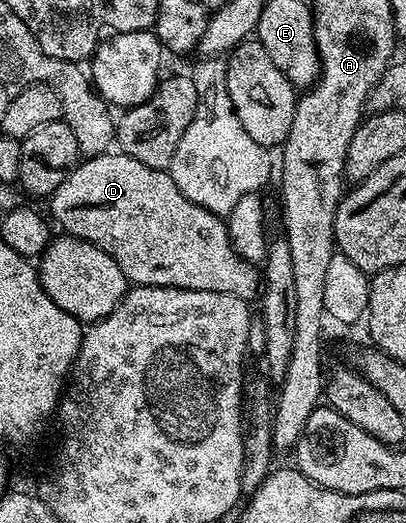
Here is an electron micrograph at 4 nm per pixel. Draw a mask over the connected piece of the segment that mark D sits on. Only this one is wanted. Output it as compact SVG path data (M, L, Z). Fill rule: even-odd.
M105 153L103 155L93 155L77 162L76 168L54 189L54 193L47 200L48 207L52 210L51 218L60 222L60 231L74 236L75 239L85 239L87 243L93 243L98 249L110 253L114 261L118 261L118 269L122 269L125 279L129 284L138 287L177 287L178 289L190 289L191 291L213 291L214 293L226 293L245 301L252 301L257 298L258 292L262 287L262 275L258 270L257 264L246 262L234 249L234 245L228 236L228 224L219 215L203 208L201 204L183 195L182 190L174 183L169 172L159 167L142 165L142 161L134 161L134 157L123 153Z

